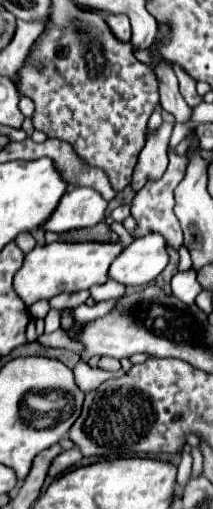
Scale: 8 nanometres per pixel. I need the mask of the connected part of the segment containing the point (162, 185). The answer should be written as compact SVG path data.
M170 153L170 165L166 169L166 175L158 181L146 183L136 193L136 197L132 201L132 217L138 221L138 229L134 231L134 237L142 237L142 235L148 235L148 233L160 233L166 239L168 245L172 245L176 249L182 245L182 229L180 229L180 223L174 215L174 189L180 183L180 179L184 177L186 165L188 165L186 155L178 157L176 153Z

